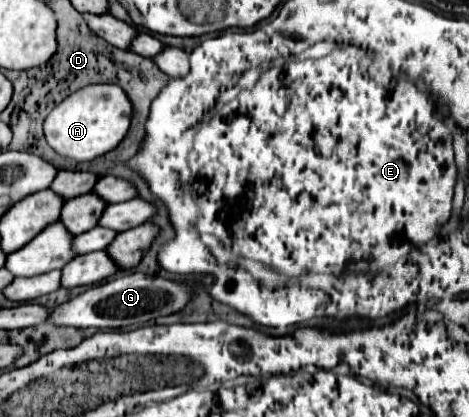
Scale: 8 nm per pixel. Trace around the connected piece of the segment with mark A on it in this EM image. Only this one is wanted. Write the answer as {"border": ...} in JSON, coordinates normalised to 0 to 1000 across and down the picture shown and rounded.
{"border":[[[200,201],[136,235],[94,288],[94,326],[111,360],[162,388],[192,388],[243,360],[277,307],[281,249],[243,201]]]}

